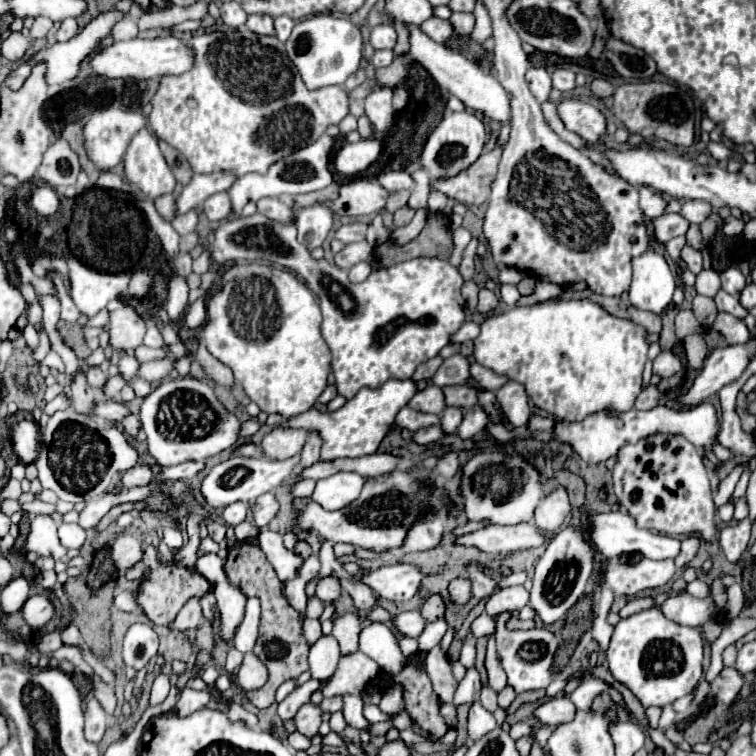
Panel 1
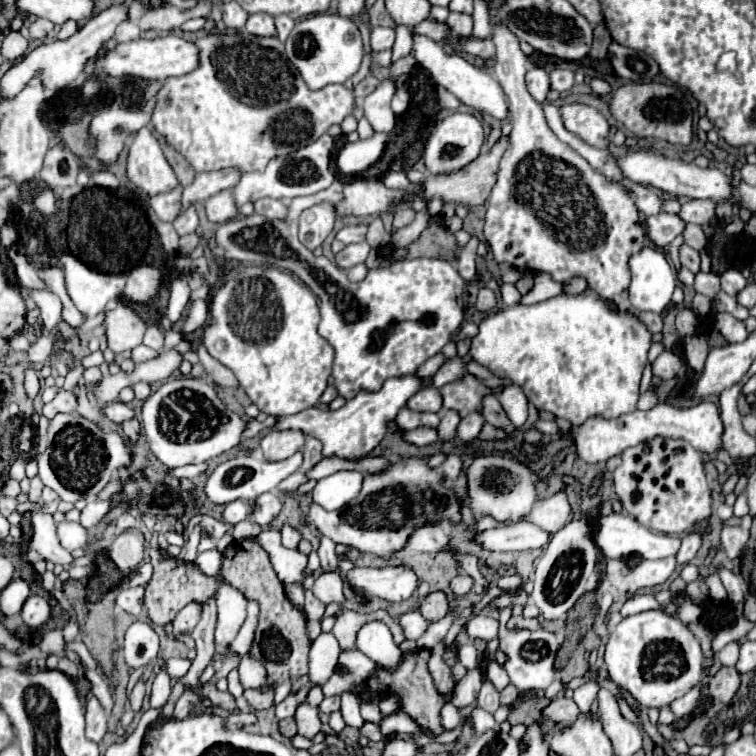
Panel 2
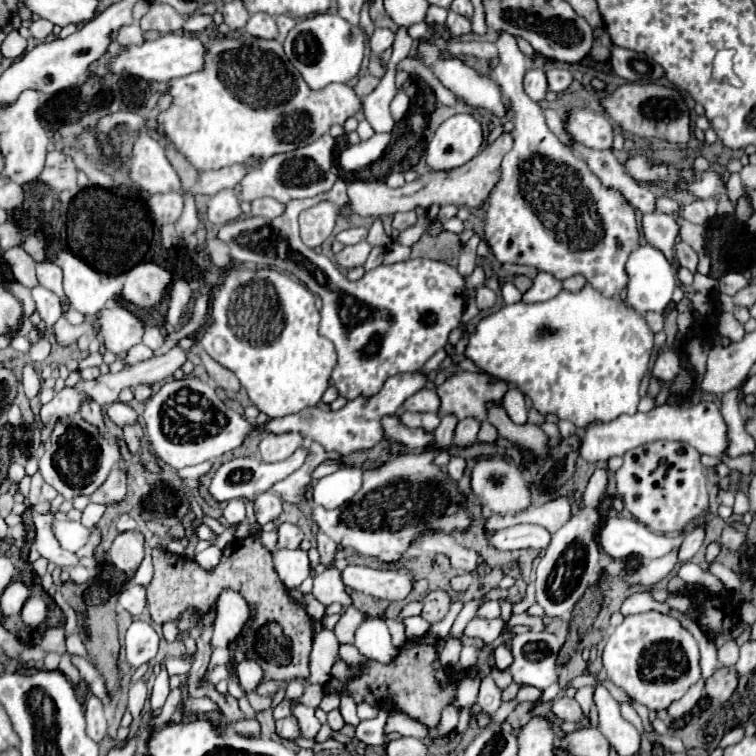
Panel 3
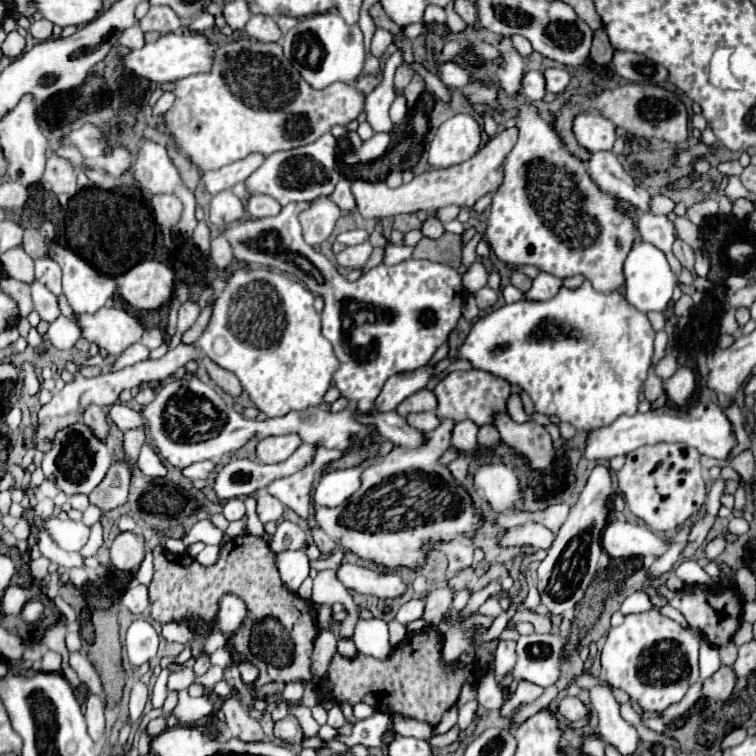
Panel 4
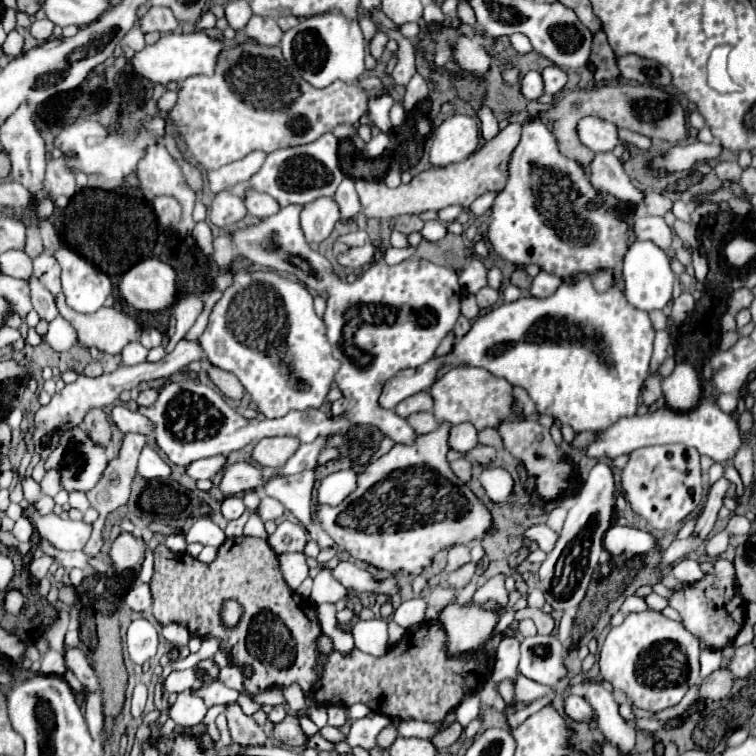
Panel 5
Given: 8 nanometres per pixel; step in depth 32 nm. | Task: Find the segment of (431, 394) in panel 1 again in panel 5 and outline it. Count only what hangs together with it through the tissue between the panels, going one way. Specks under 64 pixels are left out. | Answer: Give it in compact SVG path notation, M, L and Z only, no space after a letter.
M418 392L406 400L402 400L394 412L402 418L408 418L410 414L416 414L416 412L426 412L426 410L432 410L434 408L434 398L428 394L428 392Z

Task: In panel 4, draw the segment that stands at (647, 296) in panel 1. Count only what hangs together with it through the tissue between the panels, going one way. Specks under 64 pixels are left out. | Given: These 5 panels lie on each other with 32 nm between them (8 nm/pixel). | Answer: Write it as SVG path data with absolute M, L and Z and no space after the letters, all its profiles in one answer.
M638 242L630 250L626 262L624 262L624 274L626 274L626 300L640 312L664 312L668 302L672 300L672 290L676 286L676 274L670 270L670 264L662 250L648 242Z

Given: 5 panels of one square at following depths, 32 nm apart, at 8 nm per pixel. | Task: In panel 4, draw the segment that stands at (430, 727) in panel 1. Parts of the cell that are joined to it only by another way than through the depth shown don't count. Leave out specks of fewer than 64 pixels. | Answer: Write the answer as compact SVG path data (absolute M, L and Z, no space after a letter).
M426 628L420 634L412 634L404 640L394 654L380 662L370 660L364 654L358 654L356 660L346 660L340 654L334 656L330 670L320 684L322 698L336 698L338 702L348 700L352 704L366 702L380 712L396 712L408 718L416 718L420 722L428 722L436 726L442 714L454 706L458 700L460 686L464 682L476 682L476 664L472 666L458 666L458 664L444 664L440 658L442 638L432 628Z

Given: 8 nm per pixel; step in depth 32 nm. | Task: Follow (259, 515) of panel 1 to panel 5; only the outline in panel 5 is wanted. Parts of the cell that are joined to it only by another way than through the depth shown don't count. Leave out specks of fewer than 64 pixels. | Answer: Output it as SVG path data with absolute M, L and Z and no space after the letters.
M262 496L260 498L260 506L258 506L258 516L262 518L262 522L268 522L268 520L278 520L280 516L284 514L284 506L270 498L270 496Z

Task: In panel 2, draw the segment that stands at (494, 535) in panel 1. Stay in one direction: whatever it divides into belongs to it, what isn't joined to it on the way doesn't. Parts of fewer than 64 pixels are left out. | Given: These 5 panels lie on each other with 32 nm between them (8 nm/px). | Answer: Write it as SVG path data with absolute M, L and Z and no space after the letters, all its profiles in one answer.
M518 522L510 526L490 528L484 532L476 532L474 542L478 542L488 552L508 552L508 550L530 550L544 548L550 540L548 532L538 528L532 522Z

